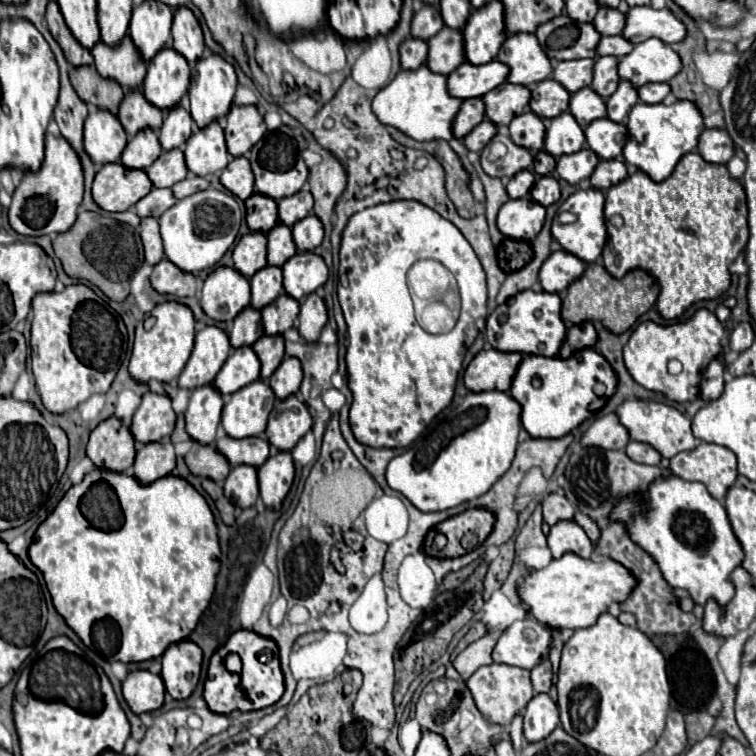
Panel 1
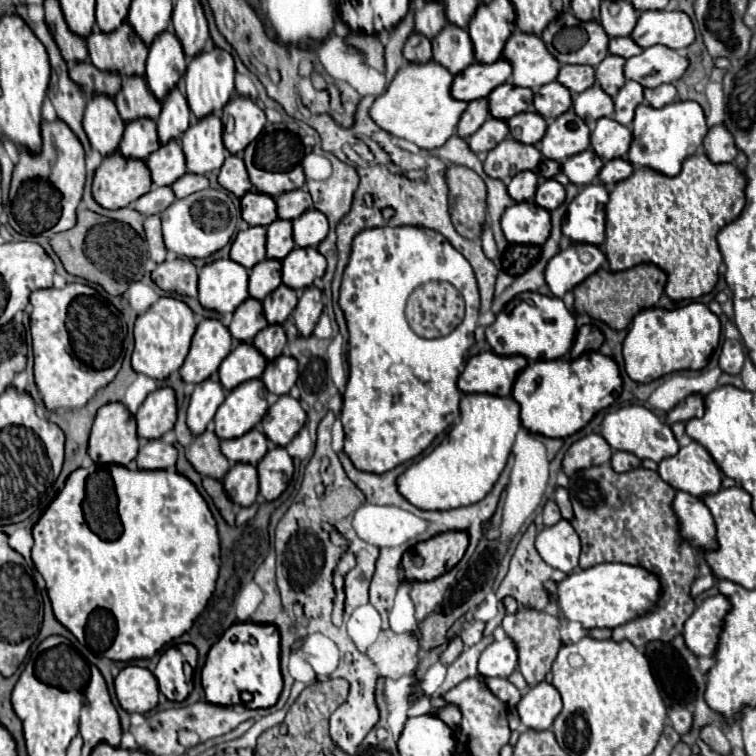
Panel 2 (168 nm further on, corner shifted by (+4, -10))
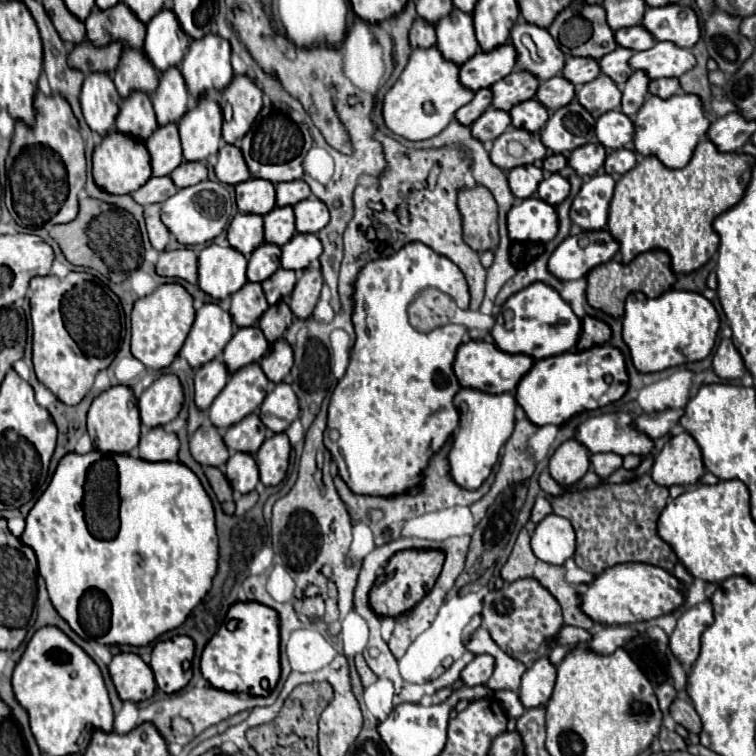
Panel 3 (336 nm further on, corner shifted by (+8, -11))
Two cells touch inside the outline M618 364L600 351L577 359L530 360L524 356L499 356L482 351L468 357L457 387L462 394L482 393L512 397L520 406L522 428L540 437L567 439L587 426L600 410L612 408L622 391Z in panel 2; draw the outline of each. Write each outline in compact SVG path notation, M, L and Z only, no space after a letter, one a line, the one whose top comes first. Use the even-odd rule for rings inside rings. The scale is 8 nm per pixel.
M482 351L468 357L459 375L457 387L462 394L482 393L512 397L512 387L517 375L527 366L524 356L499 356L492 351Z
M600 351L577 359L530 360L517 375L512 398L520 406L522 428L540 437L567 439L587 426L600 410L612 408L622 391L618 364Z

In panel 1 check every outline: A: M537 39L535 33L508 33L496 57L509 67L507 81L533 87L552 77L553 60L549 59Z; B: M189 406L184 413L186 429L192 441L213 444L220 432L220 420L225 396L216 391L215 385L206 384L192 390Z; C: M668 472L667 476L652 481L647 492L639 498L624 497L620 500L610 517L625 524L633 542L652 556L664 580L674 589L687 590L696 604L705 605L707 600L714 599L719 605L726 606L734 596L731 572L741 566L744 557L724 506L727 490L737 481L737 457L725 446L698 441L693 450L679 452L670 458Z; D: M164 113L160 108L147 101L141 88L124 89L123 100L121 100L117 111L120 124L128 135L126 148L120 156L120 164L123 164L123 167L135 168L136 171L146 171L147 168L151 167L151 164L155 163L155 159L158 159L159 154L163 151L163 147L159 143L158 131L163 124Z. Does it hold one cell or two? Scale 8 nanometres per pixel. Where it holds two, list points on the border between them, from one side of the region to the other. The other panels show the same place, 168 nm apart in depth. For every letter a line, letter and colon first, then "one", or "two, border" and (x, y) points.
A: one
B: one
C: two, border (669, 474), (671, 473), (687, 480), (700, 481), (716, 499), (723, 501)
D: two, border (157, 131), (151, 127), (144, 127), (128, 137)

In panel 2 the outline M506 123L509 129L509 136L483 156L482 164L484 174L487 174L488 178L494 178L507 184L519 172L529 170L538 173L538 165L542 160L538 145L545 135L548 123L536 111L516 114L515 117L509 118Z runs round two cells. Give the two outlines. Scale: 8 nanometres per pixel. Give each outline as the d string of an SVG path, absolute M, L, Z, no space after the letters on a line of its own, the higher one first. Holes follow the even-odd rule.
M533 113L516 114L507 120L509 137L523 145L538 147L545 135L548 123L543 116Z
M506 137L503 142L500 142L492 148L489 153L483 156L483 170L484 174L487 174L488 178L494 178L504 183L509 183L511 178L514 178L519 172L531 171L538 173L538 165L542 160L542 154L538 147L523 145L511 137Z

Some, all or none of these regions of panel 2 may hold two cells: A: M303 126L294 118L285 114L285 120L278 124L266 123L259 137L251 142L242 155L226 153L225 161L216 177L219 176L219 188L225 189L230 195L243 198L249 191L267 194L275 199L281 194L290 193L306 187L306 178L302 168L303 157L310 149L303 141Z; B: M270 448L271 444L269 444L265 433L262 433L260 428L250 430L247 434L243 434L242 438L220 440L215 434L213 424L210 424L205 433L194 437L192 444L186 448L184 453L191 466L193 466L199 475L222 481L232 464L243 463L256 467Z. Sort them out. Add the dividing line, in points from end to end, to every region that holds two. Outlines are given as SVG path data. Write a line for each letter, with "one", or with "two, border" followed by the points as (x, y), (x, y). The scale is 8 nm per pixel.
A: two, border (241, 156), (247, 173), (252, 190)
B: two, border (220, 440), (220, 452), (232, 463)

